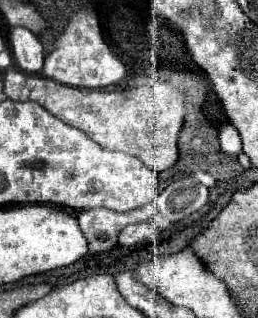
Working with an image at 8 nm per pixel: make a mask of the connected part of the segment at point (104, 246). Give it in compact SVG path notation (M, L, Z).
M149 203L129 213L117 213L117 211L101 207L101 209L81 211L77 221L89 243L89 253L107 253L119 245L117 237L121 229L129 223L127 217L131 217L131 213L155 213L155 211L157 211L155 203Z

